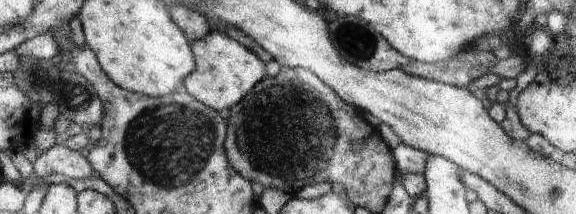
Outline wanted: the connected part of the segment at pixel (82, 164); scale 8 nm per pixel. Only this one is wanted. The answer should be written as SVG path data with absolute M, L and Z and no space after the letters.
M56 144L47 151L39 152L33 165L36 177L46 178L50 174L62 174L70 178L90 178L93 168L88 159L80 151L71 149L64 144Z

